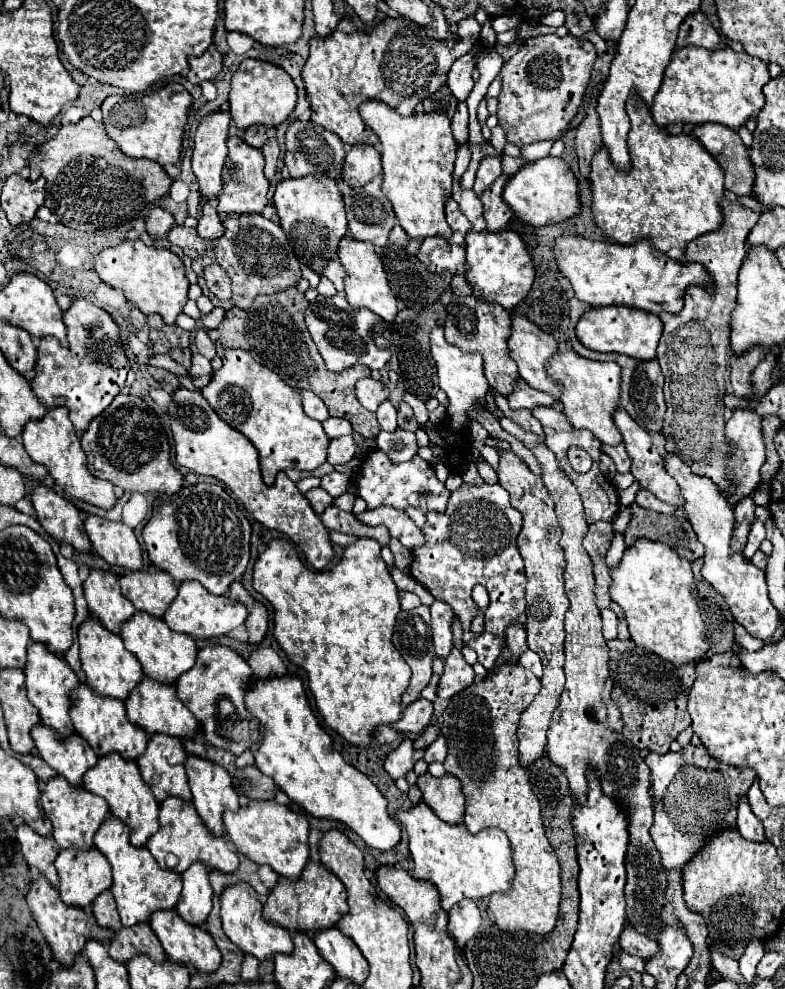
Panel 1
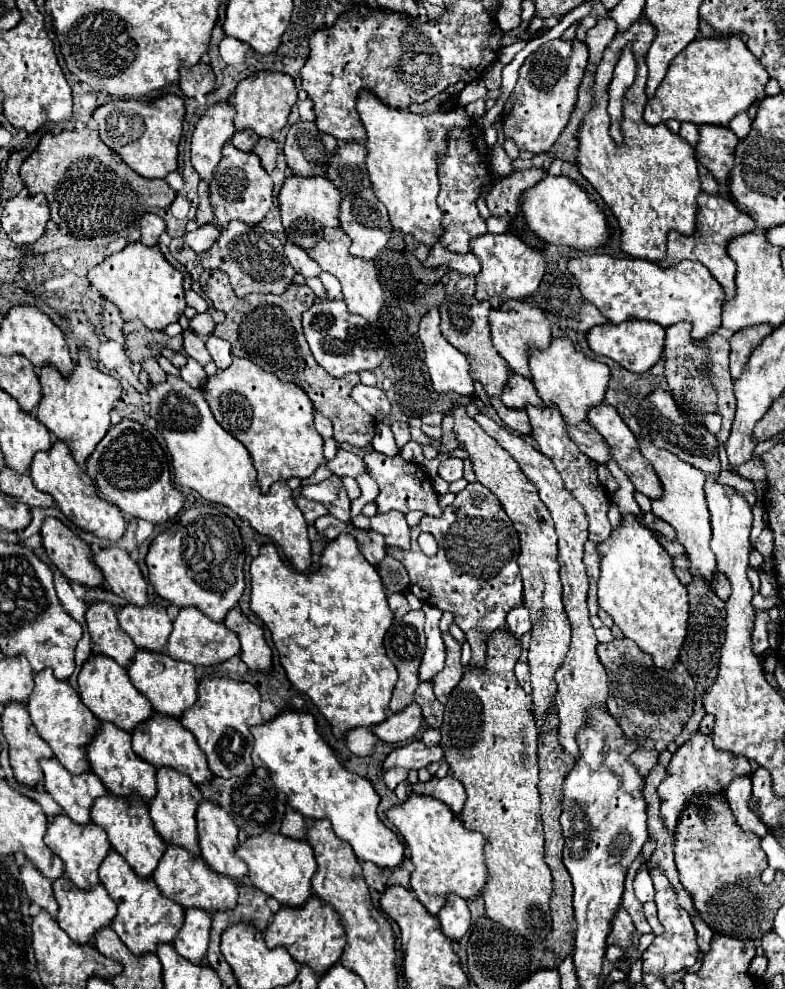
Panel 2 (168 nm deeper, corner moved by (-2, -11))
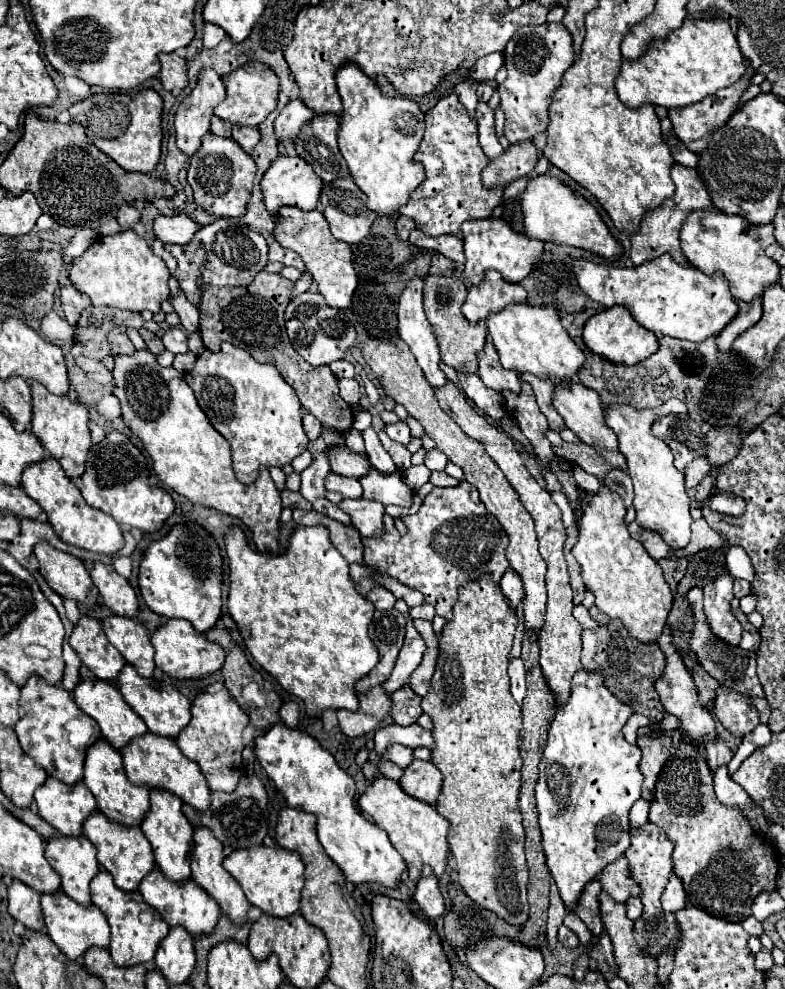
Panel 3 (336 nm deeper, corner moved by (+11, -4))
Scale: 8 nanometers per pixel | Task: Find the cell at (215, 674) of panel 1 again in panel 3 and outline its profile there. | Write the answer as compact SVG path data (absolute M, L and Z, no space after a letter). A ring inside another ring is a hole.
M226 689L218 693L202 693L192 703L192 719L178 735L176 745L190 761L194 761L200 767L210 791L232 793L236 789L244 749L242 731L246 727L248 727L248 715L240 709L240 705L230 697Z

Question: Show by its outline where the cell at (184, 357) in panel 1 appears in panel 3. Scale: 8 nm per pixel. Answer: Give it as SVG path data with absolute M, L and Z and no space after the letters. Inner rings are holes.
M140 329L138 331L140 333L140 337L144 339L144 343L146 343L146 347L154 353L154 355L158 355L158 353L162 353L164 351L164 345L162 345L162 341L154 335L154 333L150 333L150 331L146 331L146 329Z

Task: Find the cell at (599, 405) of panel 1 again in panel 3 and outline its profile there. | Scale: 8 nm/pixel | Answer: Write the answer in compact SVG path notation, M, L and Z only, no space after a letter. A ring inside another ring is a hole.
M514 303L498 313L490 313L486 323L488 335L492 337L492 343L500 355L500 363L506 369L512 367L518 373L532 373L552 381L570 383L576 379L580 365L584 365L584 353L562 327L558 309L554 305Z

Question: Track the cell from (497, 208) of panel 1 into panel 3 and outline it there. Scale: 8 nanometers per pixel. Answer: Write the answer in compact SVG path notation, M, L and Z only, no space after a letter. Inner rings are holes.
M522 141L510 145L498 159L492 159L482 171L482 181L486 187L508 185L518 177L526 177L534 171L538 161L538 149L534 141Z

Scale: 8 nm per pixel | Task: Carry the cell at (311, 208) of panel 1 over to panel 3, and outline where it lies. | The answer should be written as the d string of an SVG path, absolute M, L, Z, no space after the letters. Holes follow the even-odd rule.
M280 155L272 161L272 165L268 167L268 171L262 177L262 193L264 193L264 205L270 211L270 215L274 215L278 211L278 207L284 205L292 205L292 207L300 207L304 211L312 211L318 205L320 199L320 189L322 189L322 179L314 173L312 165L308 165L304 159L296 157L286 157Z

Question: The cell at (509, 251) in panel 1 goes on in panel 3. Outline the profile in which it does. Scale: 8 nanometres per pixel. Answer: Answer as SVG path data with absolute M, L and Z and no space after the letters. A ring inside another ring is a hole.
M486 217L486 219L476 219L476 221L466 221L460 227L464 235L464 271L462 271L462 281L466 287L472 287L484 277L486 269L494 269L502 273L506 281L516 281L520 283L534 267L534 263L540 259L544 251L544 243L538 239L530 239L522 233L516 233L504 219L496 217Z

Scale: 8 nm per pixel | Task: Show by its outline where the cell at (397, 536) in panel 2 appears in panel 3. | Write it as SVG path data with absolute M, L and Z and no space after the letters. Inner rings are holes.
M342 499L338 507L352 517L354 527L362 537L378 535L382 531L384 505L368 499Z

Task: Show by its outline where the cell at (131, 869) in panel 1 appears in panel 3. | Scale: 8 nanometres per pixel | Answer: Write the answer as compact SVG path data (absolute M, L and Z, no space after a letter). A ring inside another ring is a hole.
M100 871L96 875L96 879L92 879L92 905L100 907L100 911L106 915L106 921L110 925L110 957L118 967L132 967L138 963L148 963L154 959L156 949L160 947L160 941L168 935L170 927L162 921L156 919L150 925L144 925L140 921L140 913L146 909L142 895L136 891L136 895L128 895L124 891L120 891L118 887L114 887L112 877L108 875L108 871Z

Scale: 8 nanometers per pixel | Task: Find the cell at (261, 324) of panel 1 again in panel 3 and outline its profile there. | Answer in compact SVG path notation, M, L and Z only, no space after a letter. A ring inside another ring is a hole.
M266 271L256 273L254 281L246 287L208 287L202 291L200 305L200 335L204 347L210 351L220 351L220 343L228 341L236 347L246 349L256 361L272 363L282 379L296 391L302 407L318 417L326 427L346 433L352 427L352 407L344 403L338 395L338 379L330 371L330 367L312 367L308 361L296 355L294 347L288 343L286 327L284 327L284 309L288 305L288 297L292 293L294 283L280 277L270 275Z

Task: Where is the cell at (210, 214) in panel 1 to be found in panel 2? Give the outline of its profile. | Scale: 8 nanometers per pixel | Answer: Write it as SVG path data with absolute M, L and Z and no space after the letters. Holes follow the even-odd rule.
M203 224L203 226L199 226L197 230L185 234L185 242L187 242L195 252L205 252L205 250L209 250L209 248L215 244L217 238L219 238L219 230L217 230L213 224Z

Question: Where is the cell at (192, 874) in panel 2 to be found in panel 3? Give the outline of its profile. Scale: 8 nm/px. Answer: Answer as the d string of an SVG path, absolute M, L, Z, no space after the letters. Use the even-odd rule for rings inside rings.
M154 869L150 875L146 875L144 883L140 883L140 893L144 897L144 903L150 909L154 909L170 927L182 925L194 939L210 935L220 919L220 907L216 907L216 903L212 903L212 899L208 899L204 891L196 887L196 883L192 881L186 881L182 885L172 883L164 879L164 873L160 869Z

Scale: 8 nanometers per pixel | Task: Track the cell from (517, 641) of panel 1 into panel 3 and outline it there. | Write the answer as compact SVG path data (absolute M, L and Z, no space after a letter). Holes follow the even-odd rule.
M508 569L504 573L504 577L500 579L500 587L502 587L502 591L512 607L516 607L524 599L524 585L522 585L520 575L516 575L516 571Z

